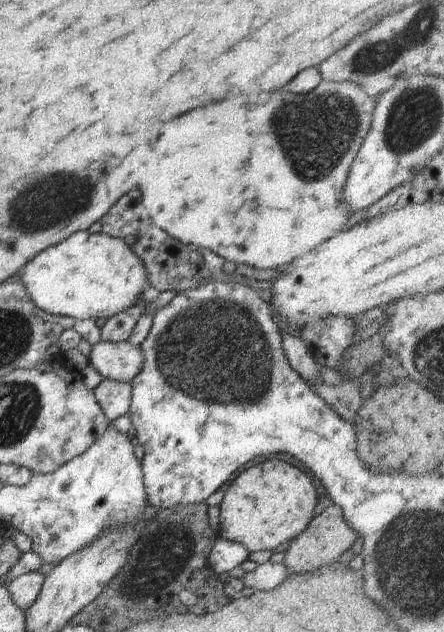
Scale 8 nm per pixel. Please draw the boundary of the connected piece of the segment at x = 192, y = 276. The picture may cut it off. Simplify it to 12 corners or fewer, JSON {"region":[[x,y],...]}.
{"region":[[138,189],[100,219],[158,291],[210,283],[207,261],[153,224]]}

